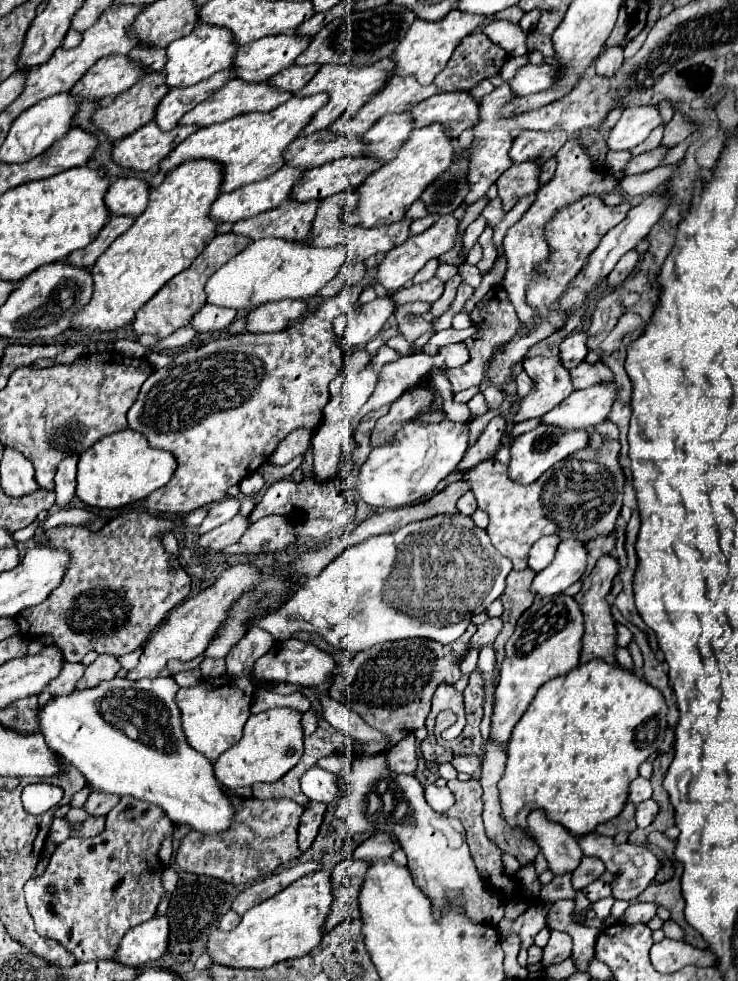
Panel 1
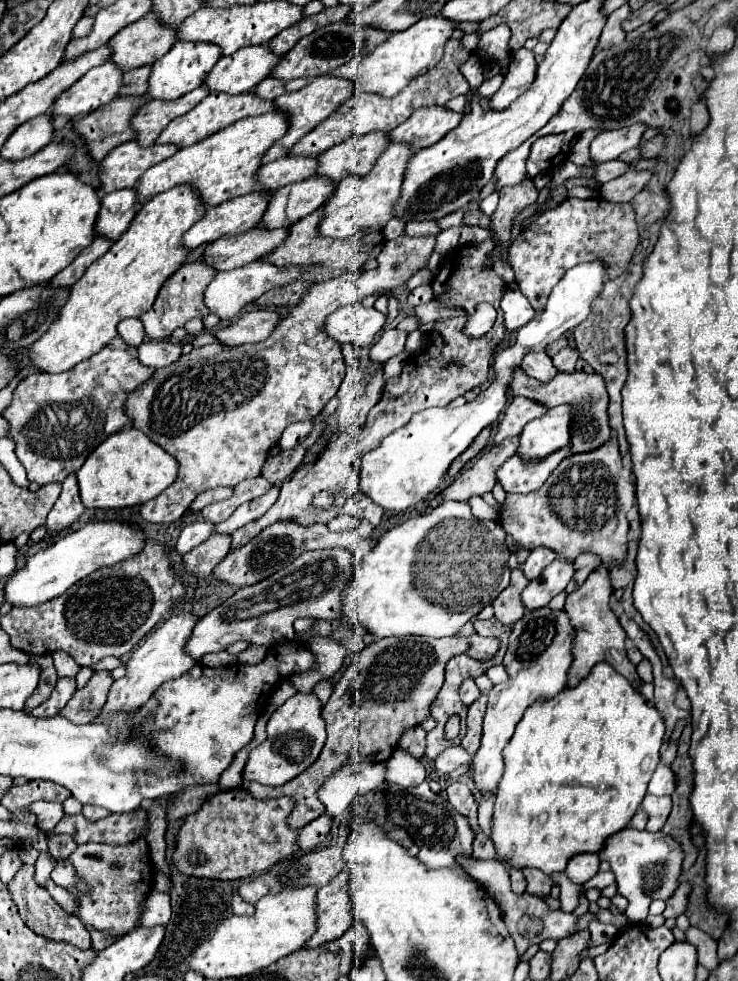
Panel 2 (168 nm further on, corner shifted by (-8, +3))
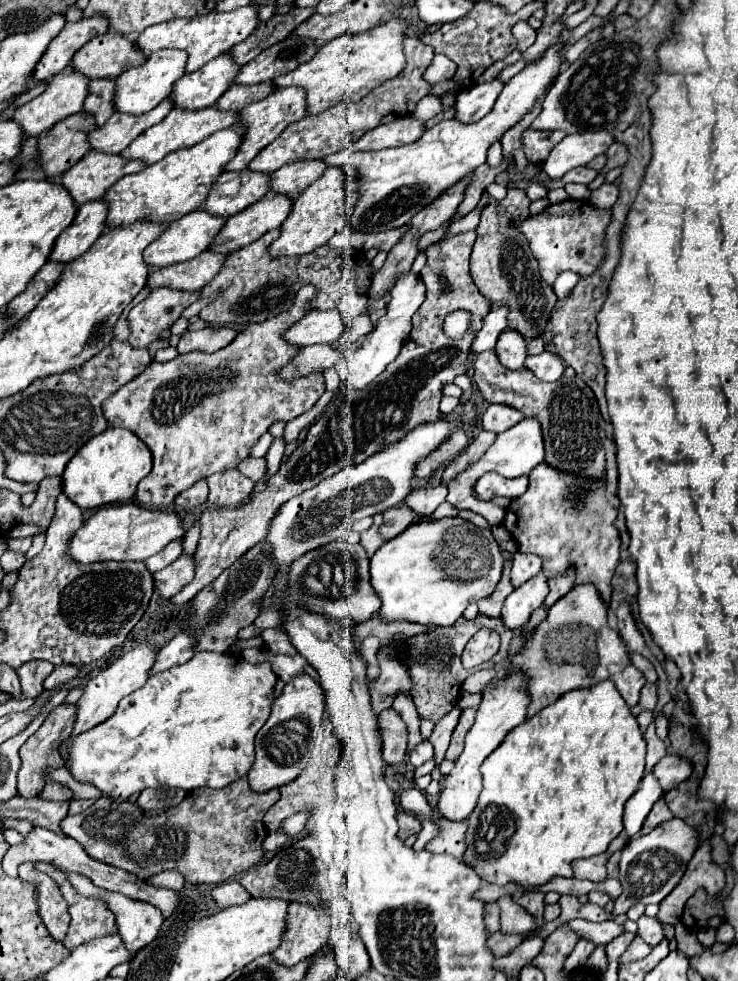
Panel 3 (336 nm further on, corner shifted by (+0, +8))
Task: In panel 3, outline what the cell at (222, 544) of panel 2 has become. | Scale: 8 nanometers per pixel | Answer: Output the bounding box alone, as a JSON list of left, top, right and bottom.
[154,556,194,598]

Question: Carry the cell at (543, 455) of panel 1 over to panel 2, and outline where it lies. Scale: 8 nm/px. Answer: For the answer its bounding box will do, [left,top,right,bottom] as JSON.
[498,449,570,493]

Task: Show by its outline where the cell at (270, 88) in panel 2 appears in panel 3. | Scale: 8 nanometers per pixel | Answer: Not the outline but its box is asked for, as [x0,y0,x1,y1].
[218,82,274,110]

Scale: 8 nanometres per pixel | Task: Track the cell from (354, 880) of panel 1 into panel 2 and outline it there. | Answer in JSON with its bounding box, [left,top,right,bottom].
[306,869,354,949]

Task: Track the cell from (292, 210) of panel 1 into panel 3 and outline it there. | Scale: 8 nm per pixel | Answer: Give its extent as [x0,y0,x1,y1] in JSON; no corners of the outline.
[148,250,228,290]

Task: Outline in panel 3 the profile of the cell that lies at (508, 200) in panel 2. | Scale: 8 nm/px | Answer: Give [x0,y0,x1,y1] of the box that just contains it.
[470,188,556,338]

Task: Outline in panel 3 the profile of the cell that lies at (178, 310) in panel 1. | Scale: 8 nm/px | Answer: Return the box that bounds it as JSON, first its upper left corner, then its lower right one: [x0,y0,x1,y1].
[128,288,200,348]

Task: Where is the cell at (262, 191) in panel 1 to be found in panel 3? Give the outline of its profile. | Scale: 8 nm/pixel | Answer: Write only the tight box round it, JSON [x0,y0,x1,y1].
[144,210,226,268]

